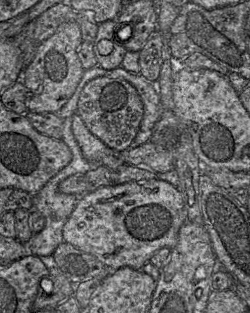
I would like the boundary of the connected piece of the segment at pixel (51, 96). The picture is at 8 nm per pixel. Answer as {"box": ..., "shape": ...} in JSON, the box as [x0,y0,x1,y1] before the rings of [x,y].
{"box":[22,22,84,113],"shape":[[[77,22],[62,23],[56,32],[40,43],[30,64],[23,69],[22,83],[27,88],[27,110],[34,113],[57,113],[75,92],[84,73],[78,57],[83,42]]]}

